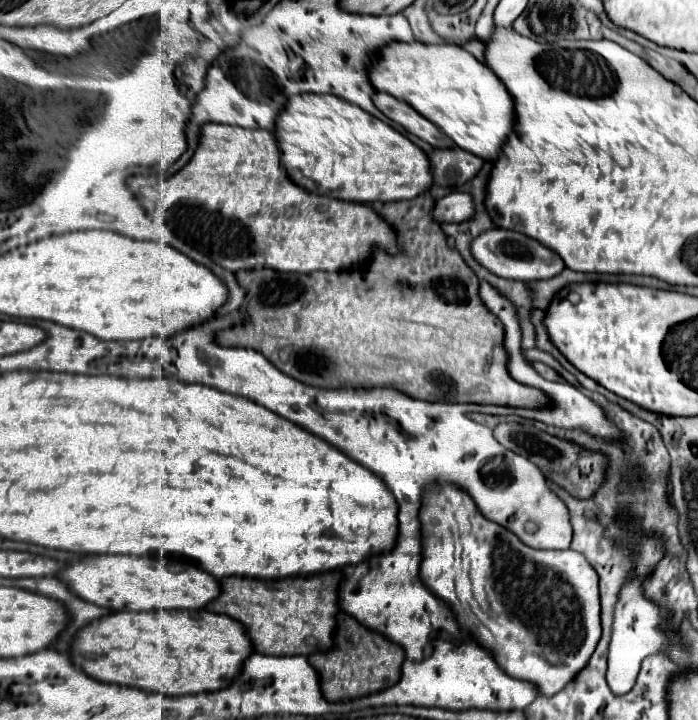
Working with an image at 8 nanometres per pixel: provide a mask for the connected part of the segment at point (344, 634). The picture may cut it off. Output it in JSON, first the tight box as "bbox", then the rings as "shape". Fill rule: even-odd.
{"bbox":[309,612,405,702],"shape":[[[345,612],[337,614],[335,648],[329,650],[327,654],[315,652],[309,656],[311,666],[321,676],[321,688],[329,702],[347,702],[395,686],[397,680],[401,678],[403,660],[405,652],[399,644],[389,642],[383,634],[365,628]]]}

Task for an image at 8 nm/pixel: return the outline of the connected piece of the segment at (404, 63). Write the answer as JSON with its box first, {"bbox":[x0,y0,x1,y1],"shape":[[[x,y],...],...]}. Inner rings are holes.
{"bbox":[369,42,515,160],"shape":[[[391,42],[369,70],[375,90],[397,96],[437,124],[459,148],[483,160],[497,160],[515,126],[515,106],[505,84],[457,44]]]}

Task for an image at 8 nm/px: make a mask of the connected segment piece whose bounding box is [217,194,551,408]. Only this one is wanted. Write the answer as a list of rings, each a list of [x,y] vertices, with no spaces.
[[[421,194],[411,200],[401,200],[401,202],[375,202],[369,204],[375,208],[397,232],[397,240],[401,244],[401,254],[397,256],[387,256],[385,252],[377,252],[377,256],[371,260],[361,270],[353,272],[311,272],[311,274],[297,274],[297,272],[275,272],[275,270],[241,270],[237,272],[239,284],[247,292],[247,304],[245,310],[249,314],[249,322],[243,326],[235,326],[229,330],[223,330],[217,334],[217,342],[221,346],[241,346],[241,348],[251,348],[261,352],[269,362],[273,362],[281,372],[293,376],[299,382],[305,382],[309,386],[319,386],[319,388],[381,388],[381,386],[391,386],[411,398],[419,400],[429,400],[429,402],[475,402],[475,404],[499,404],[499,406],[515,406],[515,408],[547,408],[551,406],[551,400],[545,392],[537,388],[529,388],[525,384],[517,384],[509,376],[507,370],[507,352],[503,346],[505,340],[505,328],[499,322],[497,316],[493,316],[487,306],[479,298],[479,280],[475,272],[465,264],[461,254],[453,248],[447,246],[447,238],[439,226],[439,222],[433,220],[431,210],[435,206],[435,200],[429,194]]]

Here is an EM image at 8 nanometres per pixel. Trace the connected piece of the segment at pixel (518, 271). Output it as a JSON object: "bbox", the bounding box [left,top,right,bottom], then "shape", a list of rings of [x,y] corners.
{"bbox":[471,228,565,282],"shape":[[[503,228],[487,230],[479,238],[473,240],[471,252],[477,258],[477,262],[481,266],[485,266],[489,272],[493,272],[501,278],[509,278],[509,280],[523,280],[523,282],[547,280],[547,278],[561,274],[561,270],[565,268],[565,262],[561,260],[561,256],[557,252],[549,250],[541,242],[537,244],[535,238],[529,238],[515,230],[503,230]]]}

